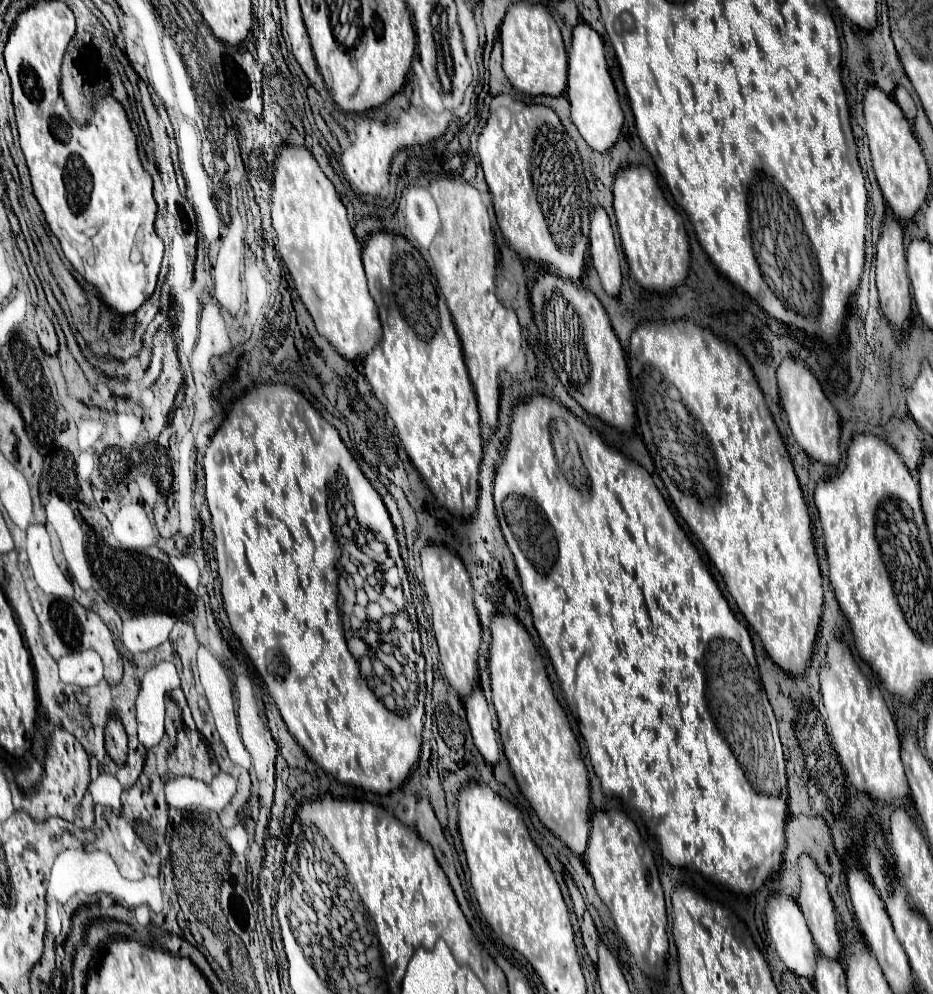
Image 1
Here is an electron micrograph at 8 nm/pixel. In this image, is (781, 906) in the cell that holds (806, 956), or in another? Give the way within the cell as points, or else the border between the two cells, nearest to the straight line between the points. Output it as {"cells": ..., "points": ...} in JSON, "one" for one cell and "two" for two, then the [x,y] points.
{"cells":"one","points":[[790,931]]}

